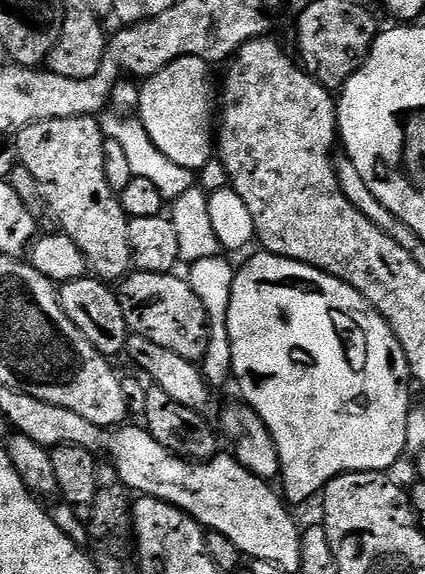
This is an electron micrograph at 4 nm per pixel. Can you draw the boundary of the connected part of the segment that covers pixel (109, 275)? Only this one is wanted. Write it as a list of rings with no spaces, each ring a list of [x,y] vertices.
[[[97,117],[69,118],[68,120],[44,120],[34,122],[23,130],[17,131],[17,161],[32,176],[36,176],[42,188],[42,197],[52,218],[59,222],[61,233],[68,237],[86,254],[87,267],[107,284],[117,283],[132,270],[130,245],[128,244],[128,219],[122,207],[121,197],[108,184],[104,176],[104,144],[106,138],[102,132],[101,121]]]

